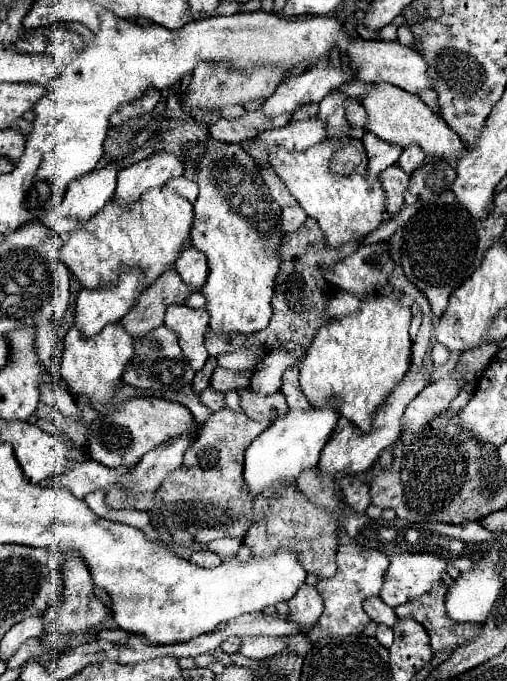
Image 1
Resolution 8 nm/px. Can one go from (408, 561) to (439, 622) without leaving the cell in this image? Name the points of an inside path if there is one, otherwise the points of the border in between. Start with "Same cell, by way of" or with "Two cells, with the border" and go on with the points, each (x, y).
Two cells, with the border (394, 609), (430, 592), (436, 583), (442, 581)

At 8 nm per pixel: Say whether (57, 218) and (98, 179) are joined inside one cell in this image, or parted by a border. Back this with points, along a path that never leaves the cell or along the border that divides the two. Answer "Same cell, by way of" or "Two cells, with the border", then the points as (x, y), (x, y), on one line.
Same cell, by way of (66, 206), (84, 200)

